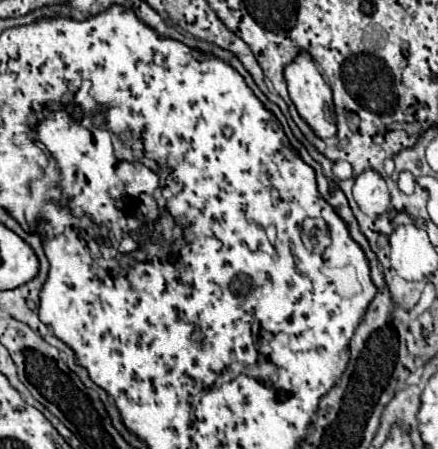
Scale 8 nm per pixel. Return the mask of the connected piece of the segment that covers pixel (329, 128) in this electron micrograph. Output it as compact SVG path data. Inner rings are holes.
M299 53L299 57L285 67L285 79L289 87L289 97L295 103L297 113L307 121L307 125L313 129L313 133L319 139L331 139L337 135L337 123L335 123L335 105L331 99L331 89L321 77L317 65L307 53Z

